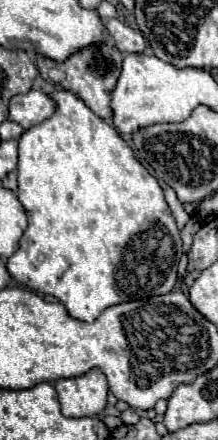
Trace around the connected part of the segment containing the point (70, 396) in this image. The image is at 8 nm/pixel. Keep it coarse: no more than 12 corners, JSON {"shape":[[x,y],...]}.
{"shape":[[99,370],[57,380],[61,412],[97,416],[107,406]]}

